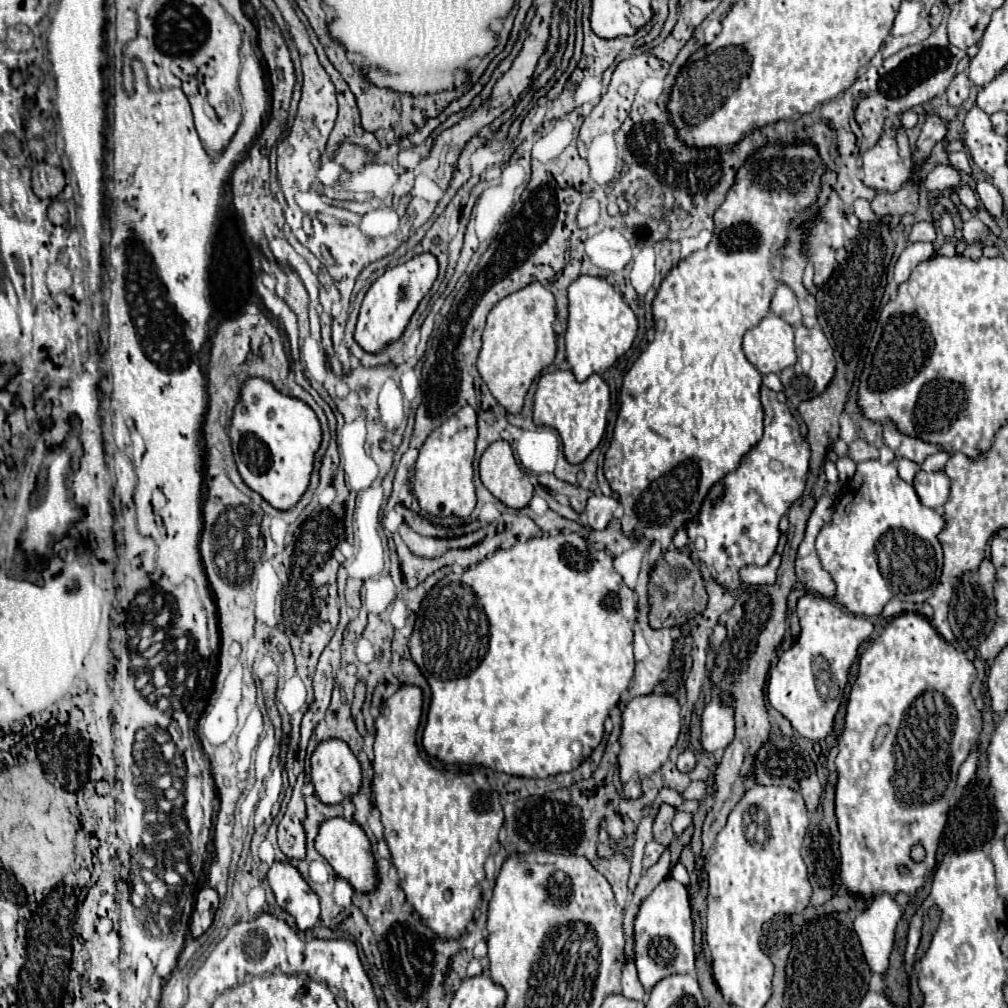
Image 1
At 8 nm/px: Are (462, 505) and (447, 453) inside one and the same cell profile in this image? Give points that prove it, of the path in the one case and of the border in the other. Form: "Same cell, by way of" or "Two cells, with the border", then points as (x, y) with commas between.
Same cell, by way of (455, 502)

